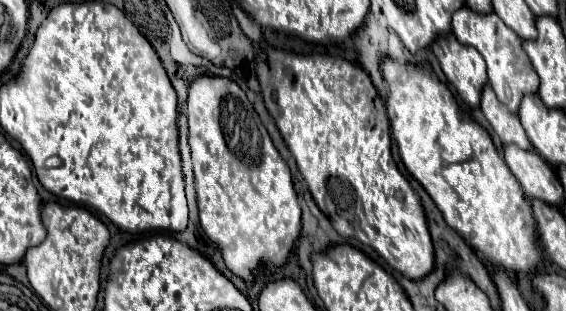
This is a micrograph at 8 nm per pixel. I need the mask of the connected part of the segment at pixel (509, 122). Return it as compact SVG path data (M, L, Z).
M483 87L483 97L481 97L481 111L491 123L493 131L499 135L503 145L515 143L521 149L531 149L531 143L525 135L525 129L521 127L521 121L515 113L511 113L497 97L491 93L491 87Z

